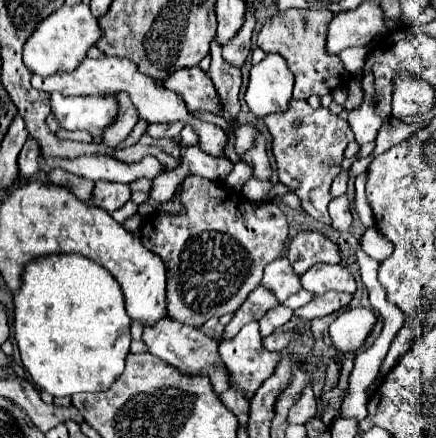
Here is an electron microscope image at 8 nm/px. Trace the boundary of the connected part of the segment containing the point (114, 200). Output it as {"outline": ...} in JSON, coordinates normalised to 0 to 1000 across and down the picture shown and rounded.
{"outline":[[[222,416],[209,466],[259,484],[278,475],[300,452],[300,429],[291,420],[264,420],[264,416]]]}

